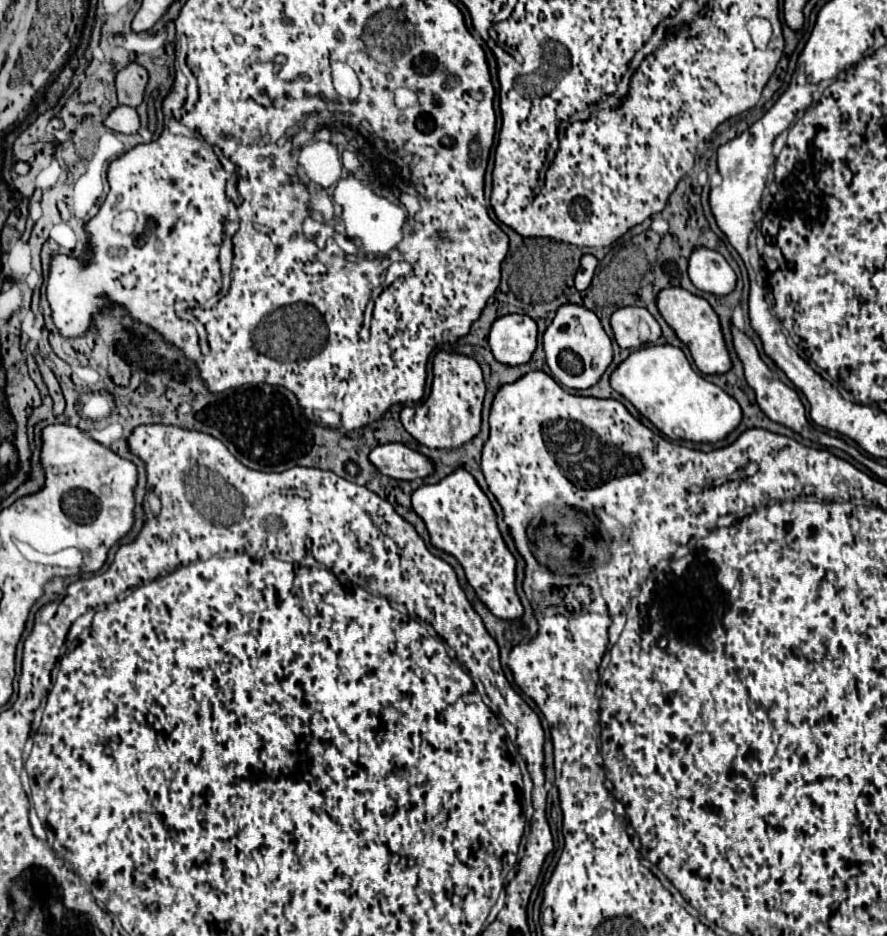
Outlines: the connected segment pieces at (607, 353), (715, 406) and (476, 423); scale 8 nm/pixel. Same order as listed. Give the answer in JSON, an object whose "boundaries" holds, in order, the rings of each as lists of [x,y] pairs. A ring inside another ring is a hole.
{"boundaries":[[[[567,303],[567,305],[561,305],[557,309],[553,321],[549,323],[549,327],[543,333],[543,349],[545,349],[547,363],[549,363],[555,379],[559,383],[563,383],[565,387],[571,387],[571,389],[589,389],[591,385],[595,385],[599,381],[599,377],[603,375],[603,371],[609,367],[611,357],[613,357],[611,339],[603,331],[599,317],[593,311],[589,311],[587,307],[575,305],[575,303]],[[565,349],[569,349],[569,351],[573,351],[575,355],[581,357],[583,371],[579,375],[573,375],[559,365],[559,353],[565,351]]],[[[649,345],[633,351],[617,365],[609,383],[669,439],[715,443],[733,431],[741,421],[739,403],[717,385],[695,373],[679,347]]],[[[439,351],[433,361],[433,391],[429,399],[421,405],[405,407],[401,411],[401,423],[421,445],[429,449],[461,447],[481,431],[483,397],[485,383],[477,361],[465,355]]]]}

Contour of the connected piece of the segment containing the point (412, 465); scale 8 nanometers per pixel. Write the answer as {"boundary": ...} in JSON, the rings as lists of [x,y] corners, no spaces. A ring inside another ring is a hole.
{"boundary":[[[403,443],[377,445],[369,453],[369,461],[379,473],[391,479],[401,479],[401,481],[413,481],[417,477],[427,477],[433,471],[433,465],[427,457],[405,447]]]}

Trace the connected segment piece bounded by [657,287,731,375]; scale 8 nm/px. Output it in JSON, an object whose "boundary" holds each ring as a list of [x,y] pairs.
{"boundary":[[[679,287],[661,289],[657,295],[657,309],[663,315],[663,319],[667,321],[667,325],[675,331],[675,335],[689,347],[691,357],[701,373],[713,375],[713,373],[729,371],[731,359],[729,359],[729,353],[723,343],[723,333],[721,333],[717,313],[711,309],[711,305],[703,297],[693,295]]]}

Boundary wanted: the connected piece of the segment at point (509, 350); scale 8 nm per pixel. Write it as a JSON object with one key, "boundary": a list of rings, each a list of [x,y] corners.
{"boundary":[[[507,313],[497,317],[489,331],[489,347],[499,363],[527,363],[537,347],[537,325],[527,315]]]}

